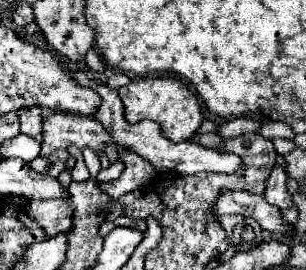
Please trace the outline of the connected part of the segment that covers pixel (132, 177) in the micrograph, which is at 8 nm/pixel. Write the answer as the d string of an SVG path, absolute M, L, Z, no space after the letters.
M125 152L123 156L119 156L119 160L125 162L123 174L117 180L113 180L113 182L109 182L109 184L105 184L101 188L107 194L111 194L113 198L119 198L119 196L123 196L123 194L127 194L131 190L143 188L143 186L147 186L153 180L153 176L155 176L153 164L143 160L139 154Z

